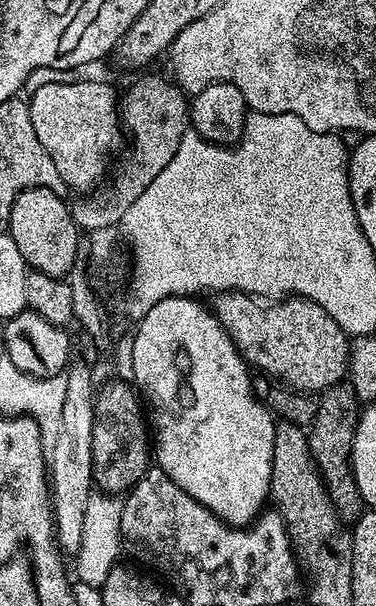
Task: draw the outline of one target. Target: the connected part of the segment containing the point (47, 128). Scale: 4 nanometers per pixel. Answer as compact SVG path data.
M109 80L44 83L28 97L36 139L40 139L44 151L48 151L52 163L56 163L56 171L60 171L60 179L64 179L67 190L97 190L111 168L110 156L117 151L121 141L123 144L120 97L114 94L110 84Z

